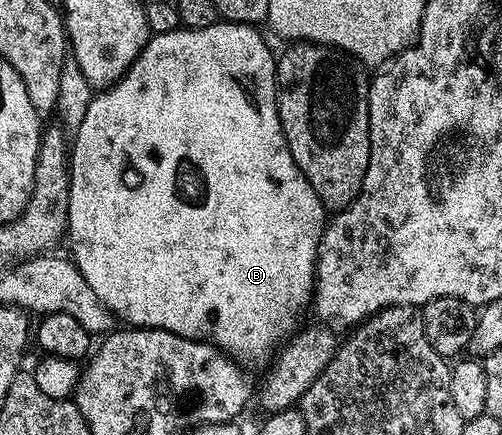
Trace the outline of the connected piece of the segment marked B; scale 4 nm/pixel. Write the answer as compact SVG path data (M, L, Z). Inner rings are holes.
M218 21L206 29L198 29L197 31L181 29L179 31L171 31L170 33L162 33L161 35L152 35L148 40L148 44L140 52L140 56L133 61L129 71L118 82L112 84L111 87L93 94L92 100L90 101L90 109L86 109L86 117L82 119L82 125L74 132L74 140L70 145L70 174L68 176L68 230L66 232L66 239L67 242L72 242L70 258L82 273L82 277L86 277L86 285L90 285L90 289L94 289L94 293L98 293L98 301L102 301L107 305L117 320L124 322L125 319L128 322L125 324L131 325L133 328L159 329L180 335L183 339L207 341L213 347L220 348L221 351L231 355L237 361L266 358L272 350L275 352L281 346L280 339L285 338L284 340L287 340L289 338L288 331L293 330L292 332L295 332L297 330L296 318L307 307L309 310L310 304L314 299L316 256L320 249L320 238L324 236L324 228L326 226L326 208L324 203L318 197L318 193L314 193L310 181L306 181L302 169L298 169L298 165L286 145L286 137L280 124L280 114L278 113L278 105L276 104L278 94L276 85L277 56L274 54L274 51L272 55L267 41L256 31L259 30L255 26L246 23Z

